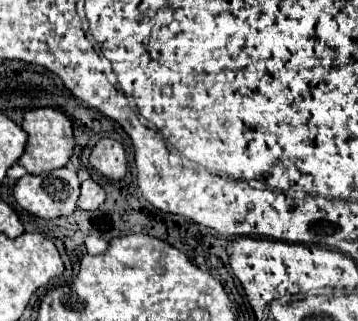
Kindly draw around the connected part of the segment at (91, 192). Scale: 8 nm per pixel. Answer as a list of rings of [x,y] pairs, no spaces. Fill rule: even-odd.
[[[84,179],[82,181],[82,189],[80,189],[80,199],[78,199],[78,207],[84,211],[94,211],[98,209],[106,199],[104,189],[94,181],[94,179]]]

